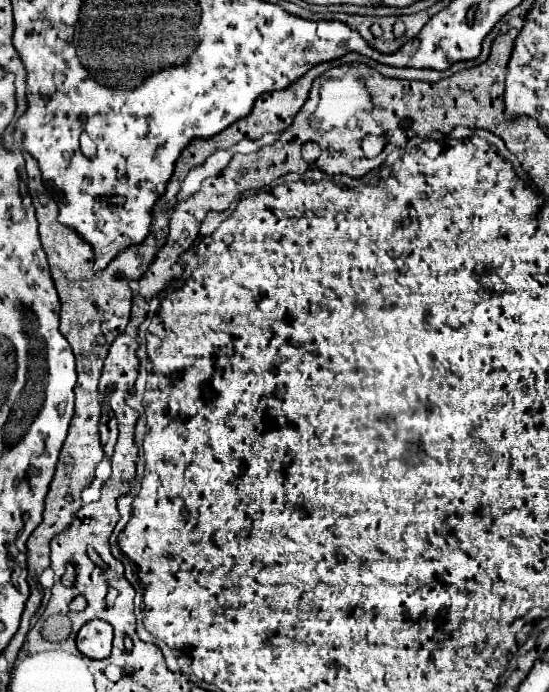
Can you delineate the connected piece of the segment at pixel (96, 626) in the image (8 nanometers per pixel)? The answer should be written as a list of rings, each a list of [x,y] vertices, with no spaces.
[[[88,621],[78,631],[76,645],[90,659],[106,659],[112,649],[112,625],[106,621]]]

